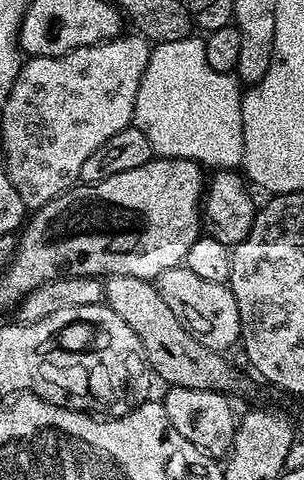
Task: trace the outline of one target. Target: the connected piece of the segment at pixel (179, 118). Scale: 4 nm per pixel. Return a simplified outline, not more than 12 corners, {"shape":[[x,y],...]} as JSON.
{"shape":[[204,39],[152,47],[132,117],[157,156],[244,161],[241,88]]}

